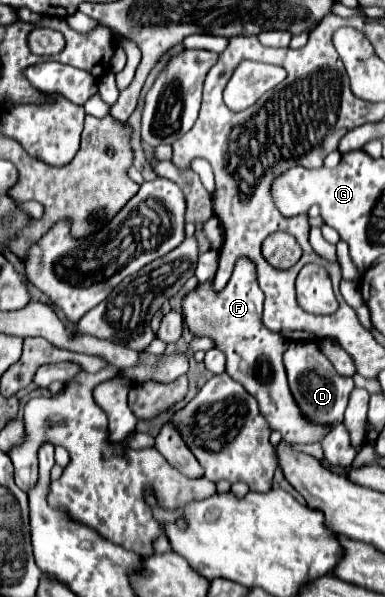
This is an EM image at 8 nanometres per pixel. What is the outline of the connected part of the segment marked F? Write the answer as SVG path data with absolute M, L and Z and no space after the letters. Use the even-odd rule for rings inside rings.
M239 258L237 264L235 264L235 270L233 270L233 276L229 280L229 284L221 290L221 292L215 292L211 282L191 290L185 300L183 300L183 316L189 324L189 330L195 334L195 336L209 336L217 342L217 348L225 352L227 356L227 374L239 382L257 402L259 402L259 410L261 414L265 416L265 420L269 422L269 426L273 430L279 430L283 440L289 442L289 444L311 444L311 442L319 442L323 440L331 428L327 426L317 426L309 420L305 420L289 392L289 386L287 386L287 376L285 376L285 366L283 366L283 352L287 350L287 340L281 338L281 334L275 334L271 330L267 330L261 322L261 312L263 312L263 292L257 284L257 274L255 274L255 266L251 260L247 258Z

